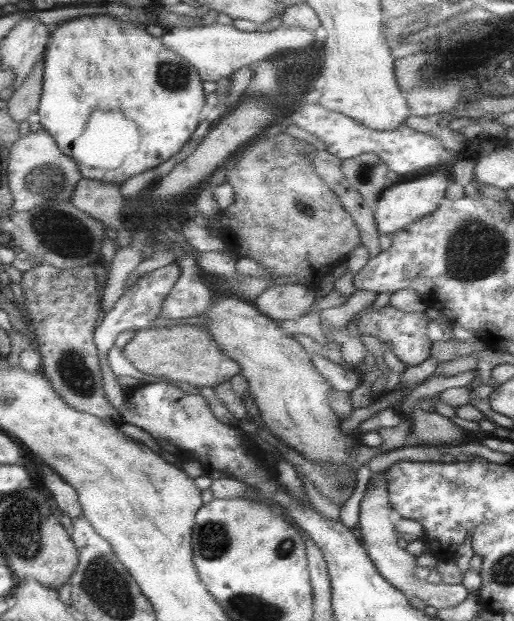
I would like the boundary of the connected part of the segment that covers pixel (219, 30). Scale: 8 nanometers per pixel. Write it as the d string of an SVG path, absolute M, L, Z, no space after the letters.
M213 22L206 26L171 28L165 30L159 39L163 46L188 63L202 82L216 82L221 77L229 78L240 67L261 62L273 53L298 52L309 46L314 36L299 26L280 25L269 32L243 32L231 25Z

